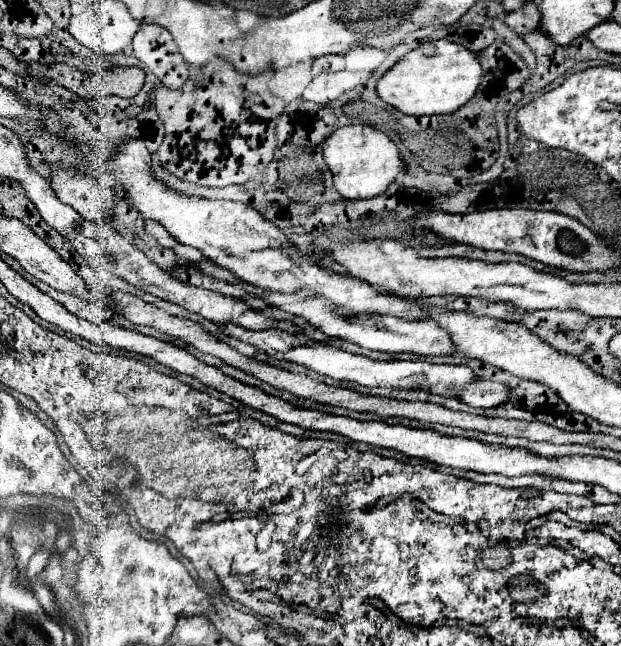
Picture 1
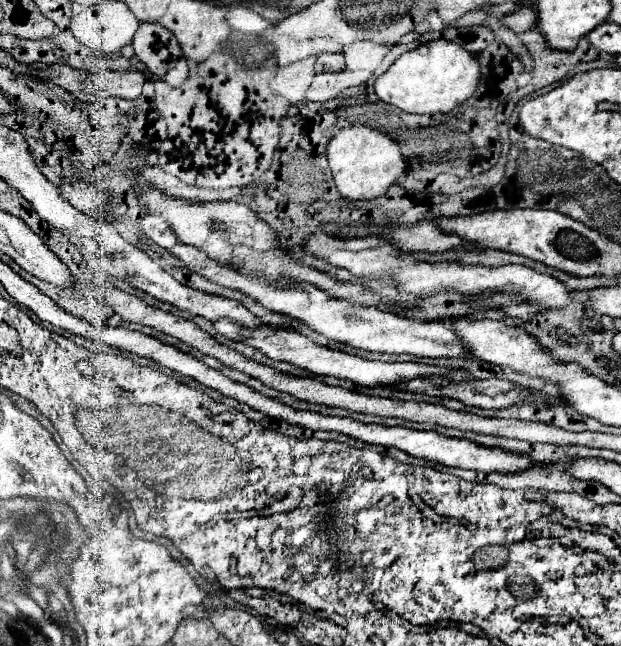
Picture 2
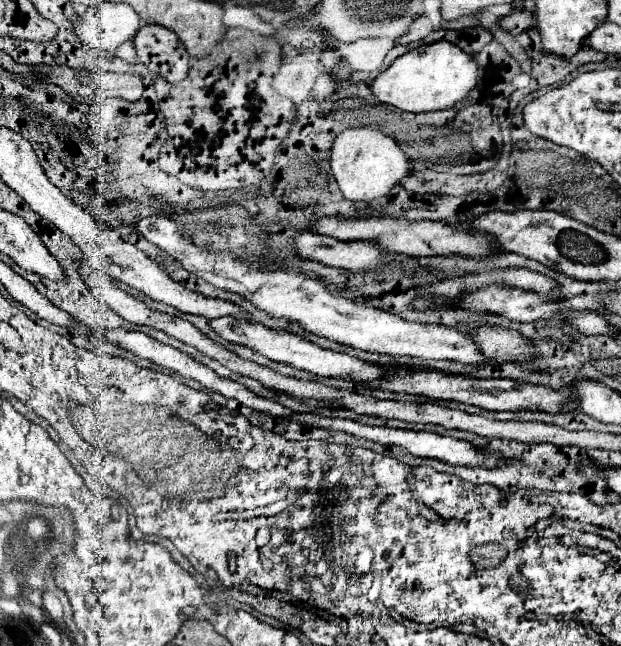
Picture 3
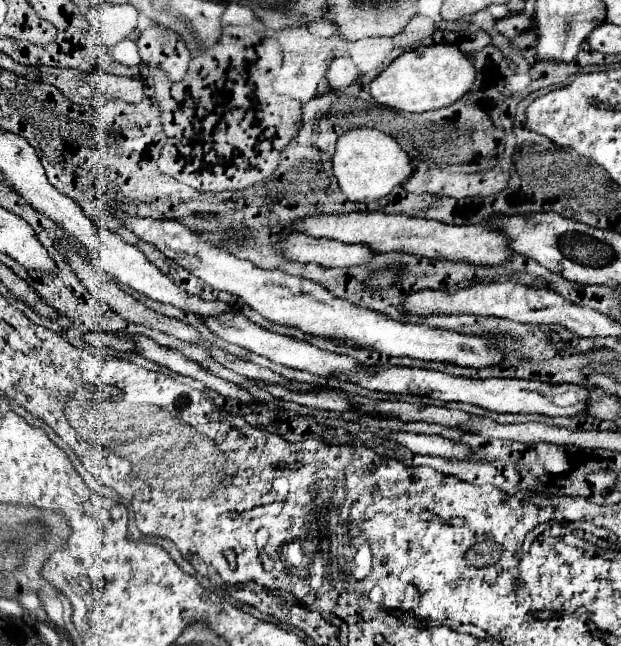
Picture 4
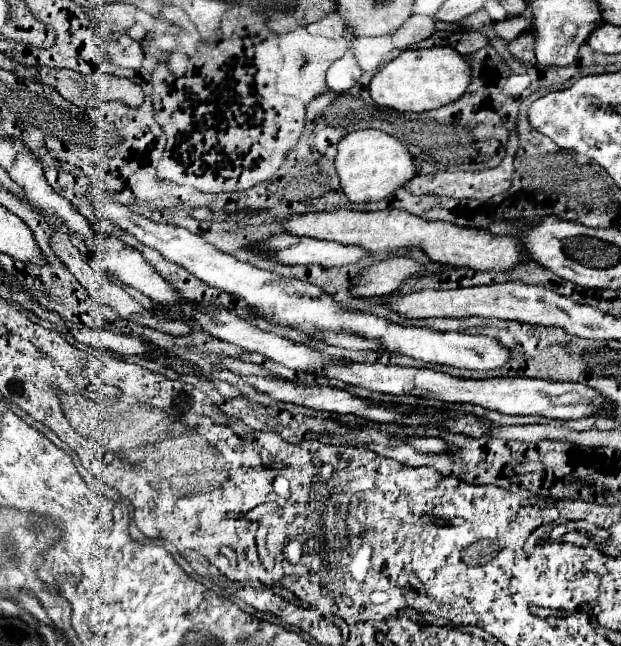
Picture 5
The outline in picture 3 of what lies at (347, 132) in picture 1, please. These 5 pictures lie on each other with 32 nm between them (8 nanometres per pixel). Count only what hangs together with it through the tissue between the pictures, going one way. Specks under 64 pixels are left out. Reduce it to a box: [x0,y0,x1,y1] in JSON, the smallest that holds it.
[330,126,410,202]

